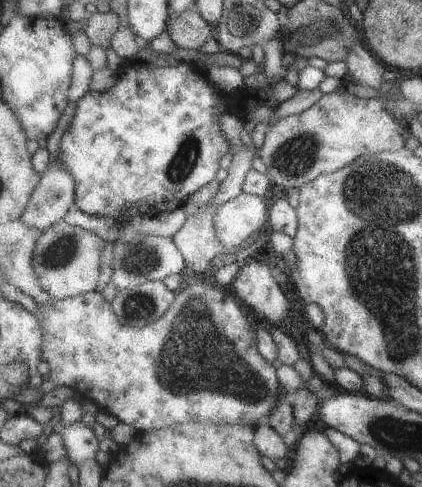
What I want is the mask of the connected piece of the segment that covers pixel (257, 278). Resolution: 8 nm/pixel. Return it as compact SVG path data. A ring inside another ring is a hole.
M248 260L237 273L230 288L246 306L267 318L269 324L285 321L291 303L283 295L281 285L273 277L271 267L257 260Z

